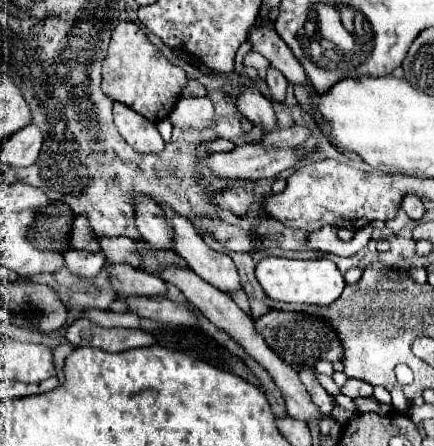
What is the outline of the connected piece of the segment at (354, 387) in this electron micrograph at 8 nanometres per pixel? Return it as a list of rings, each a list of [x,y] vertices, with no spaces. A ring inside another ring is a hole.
[[[349,379],[345,383],[345,387],[341,387],[341,393],[355,399],[355,397],[371,397],[373,395],[373,387],[369,387],[369,383],[357,381],[357,379]]]

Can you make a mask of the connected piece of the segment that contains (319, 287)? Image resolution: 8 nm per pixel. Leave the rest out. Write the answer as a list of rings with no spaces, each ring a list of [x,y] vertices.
[[[263,257],[255,269],[257,281],[263,291],[273,301],[283,303],[313,303],[313,305],[329,305],[339,299],[345,281],[339,269],[329,259],[319,261],[297,261],[297,259],[281,259],[281,257]]]

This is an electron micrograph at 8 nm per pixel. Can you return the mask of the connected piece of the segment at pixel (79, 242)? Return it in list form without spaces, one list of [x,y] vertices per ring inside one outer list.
[[[77,215],[71,229],[71,247],[73,249],[85,249],[85,251],[99,251],[99,239],[95,237],[89,219],[85,215]]]

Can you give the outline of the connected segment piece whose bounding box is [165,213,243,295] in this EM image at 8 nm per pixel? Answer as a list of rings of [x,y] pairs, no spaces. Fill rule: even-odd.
[[[165,213],[165,217],[169,217],[169,223],[177,233],[177,253],[187,261],[191,271],[195,271],[201,279],[221,289],[223,293],[231,295],[243,289],[229,255],[209,249],[201,237],[197,237],[193,225],[183,221],[183,217],[173,217],[173,213]]]

